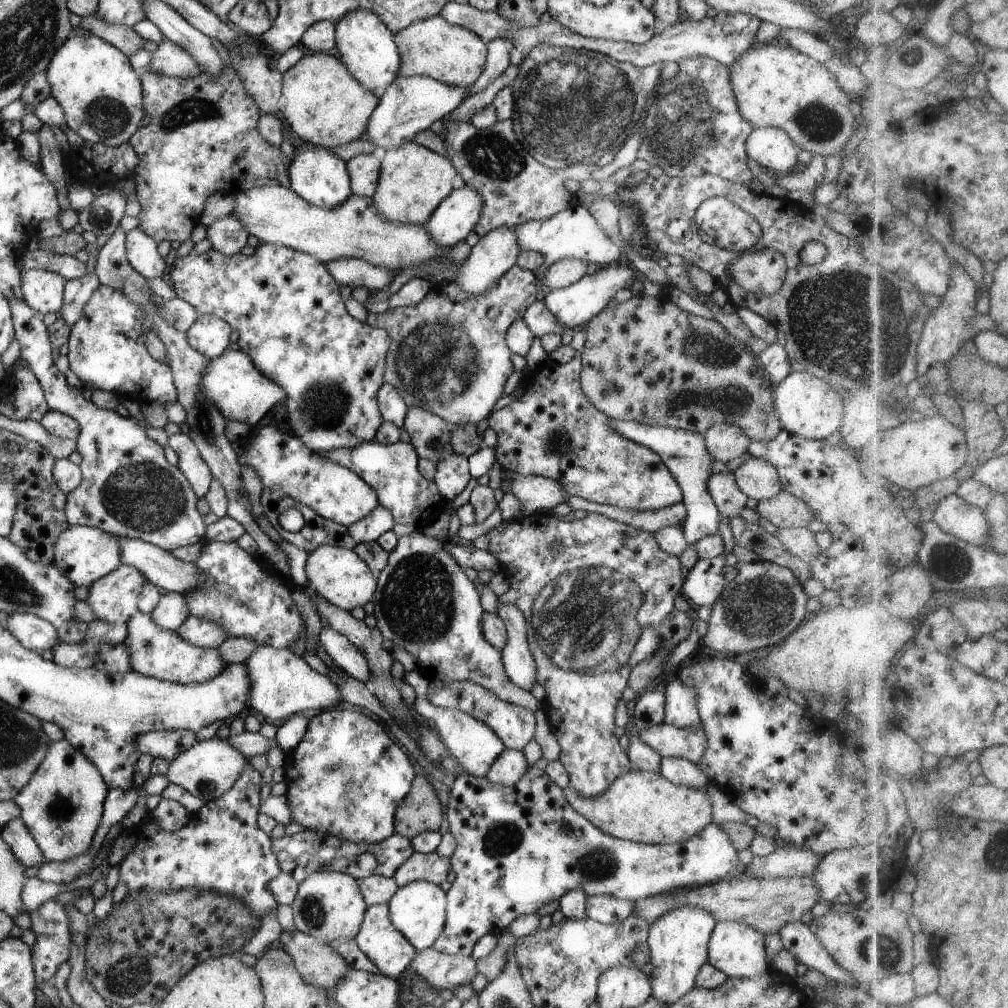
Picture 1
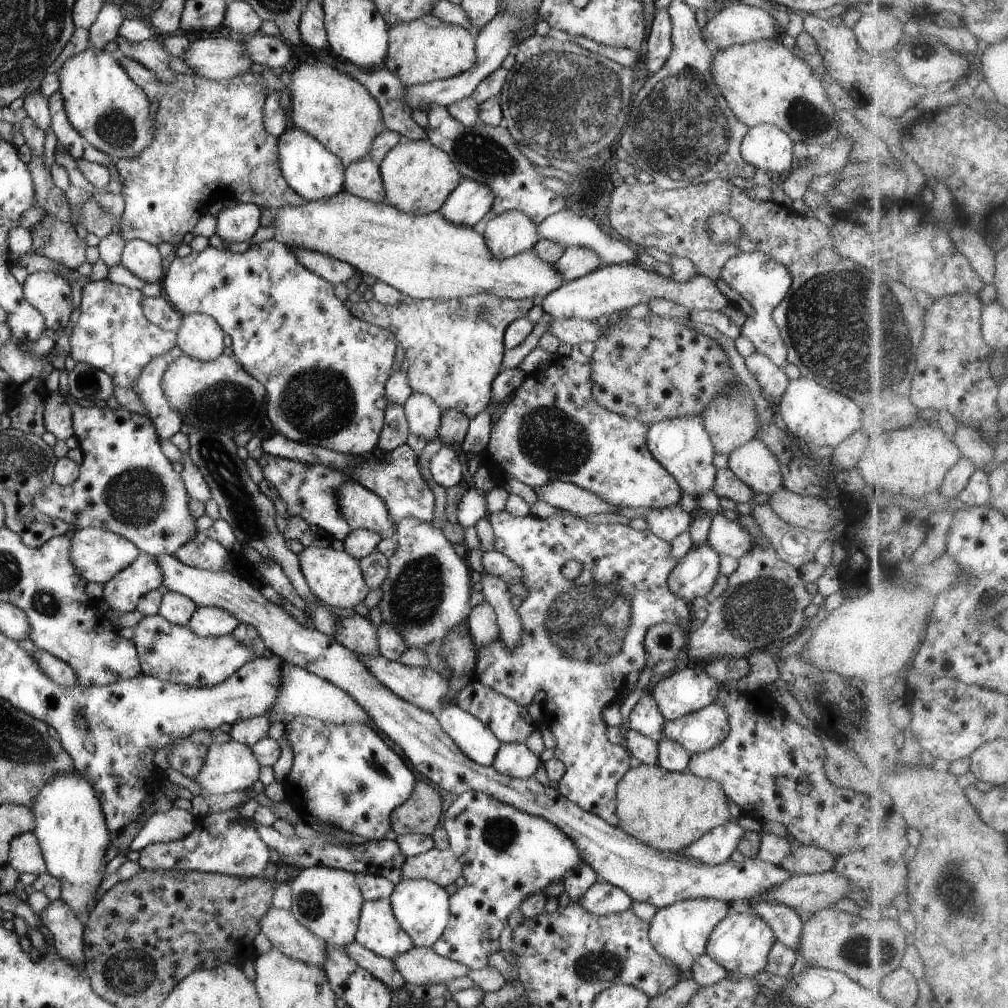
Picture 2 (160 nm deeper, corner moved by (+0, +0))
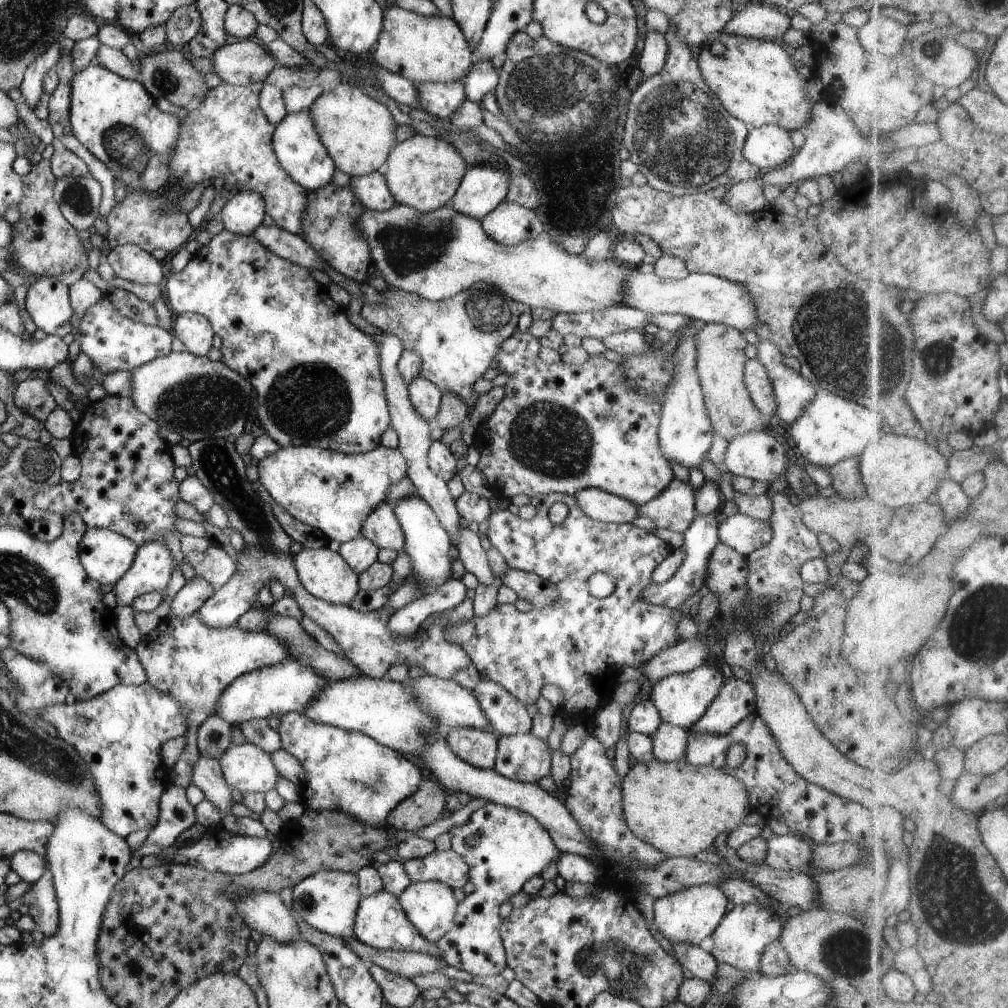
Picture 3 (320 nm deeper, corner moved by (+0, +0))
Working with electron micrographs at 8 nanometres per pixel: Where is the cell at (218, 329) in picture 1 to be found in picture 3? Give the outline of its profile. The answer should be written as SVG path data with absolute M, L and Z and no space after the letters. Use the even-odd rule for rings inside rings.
M179 314L171 331L186 346L188 353L206 357L212 348L215 332L208 319L201 314Z

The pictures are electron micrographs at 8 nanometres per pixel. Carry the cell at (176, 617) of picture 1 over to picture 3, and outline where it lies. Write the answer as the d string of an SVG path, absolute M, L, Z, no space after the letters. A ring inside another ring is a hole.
M195 575L187 580L174 596L170 607L170 616L186 618L198 612L199 608L216 592L215 588L203 576Z

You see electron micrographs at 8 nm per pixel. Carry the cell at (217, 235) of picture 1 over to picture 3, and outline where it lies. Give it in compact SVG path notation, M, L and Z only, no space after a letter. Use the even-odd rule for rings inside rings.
M239 191L222 207L220 219L231 233L252 236L266 213L264 199L257 192Z

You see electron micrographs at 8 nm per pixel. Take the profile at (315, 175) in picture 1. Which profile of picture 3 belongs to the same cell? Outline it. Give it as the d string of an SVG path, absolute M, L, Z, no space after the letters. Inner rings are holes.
M308 109L289 112L280 120L272 135L272 148L288 176L306 191L315 191L326 186L336 172L336 165L326 147L320 142L314 119Z

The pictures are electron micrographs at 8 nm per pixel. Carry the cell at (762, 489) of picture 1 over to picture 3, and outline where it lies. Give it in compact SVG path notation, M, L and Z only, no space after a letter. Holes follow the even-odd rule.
M750 431L728 441L724 458L727 472L737 477L748 477L772 484L780 474L783 474L789 464L786 456L791 452L787 440L777 434L766 431Z

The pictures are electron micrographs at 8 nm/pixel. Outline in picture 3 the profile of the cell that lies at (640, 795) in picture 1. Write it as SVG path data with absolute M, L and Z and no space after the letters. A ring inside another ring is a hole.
M653 758L650 762L633 762L629 768L628 774L621 780L622 789L622 806L623 806L623 817L630 829L630 832L642 840L642 842L651 844L652 847L662 851L668 857L695 857L700 852L714 851L714 839L718 834L722 832L733 831L736 827L742 825L742 820L752 813L752 807L750 804L749 794L744 783L736 780L732 775L729 775L725 770L716 768L712 765L706 766L694 766L688 764L684 759L679 761L666 761L663 763L656 758Z

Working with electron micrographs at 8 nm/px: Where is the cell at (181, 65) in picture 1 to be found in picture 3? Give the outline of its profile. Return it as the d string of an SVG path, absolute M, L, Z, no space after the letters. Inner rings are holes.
M255 38L226 43L210 58L214 73L225 83L244 86L266 82L268 75L279 66L272 53Z

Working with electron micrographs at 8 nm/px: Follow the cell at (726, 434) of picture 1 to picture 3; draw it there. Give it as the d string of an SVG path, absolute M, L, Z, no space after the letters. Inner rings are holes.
M705 323L696 335L697 373L707 413L713 432L717 432L727 441L750 431L768 430L768 420L756 408L744 384L745 362L748 359L745 348L749 343L742 333L722 323Z

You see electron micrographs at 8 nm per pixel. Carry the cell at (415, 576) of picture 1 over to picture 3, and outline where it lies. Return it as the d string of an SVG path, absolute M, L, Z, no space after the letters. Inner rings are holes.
M418 493L397 500L391 505L405 536L404 552L409 554L413 564L411 578L420 581L425 586L427 592L424 595L434 592L446 580L452 579L450 568L453 561L448 557L448 552L453 546L450 537L446 529L440 524L432 507Z

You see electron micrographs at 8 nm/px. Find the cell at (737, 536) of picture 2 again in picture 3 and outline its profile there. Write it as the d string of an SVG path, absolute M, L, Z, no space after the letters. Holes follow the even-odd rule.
M742 513L720 518L720 542L745 557L768 544L772 537L773 530L770 521L758 520Z

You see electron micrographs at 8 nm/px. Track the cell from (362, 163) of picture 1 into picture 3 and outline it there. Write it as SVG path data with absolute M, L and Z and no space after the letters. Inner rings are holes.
M383 171L349 180L349 184L364 208L368 210L382 212L398 204L388 188Z

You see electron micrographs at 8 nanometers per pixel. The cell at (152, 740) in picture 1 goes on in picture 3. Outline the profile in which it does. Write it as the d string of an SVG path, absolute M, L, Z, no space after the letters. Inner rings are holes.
M200 756L198 762L195 762L191 782L204 792L205 799L216 805L222 814L232 813L234 798L216 759Z

